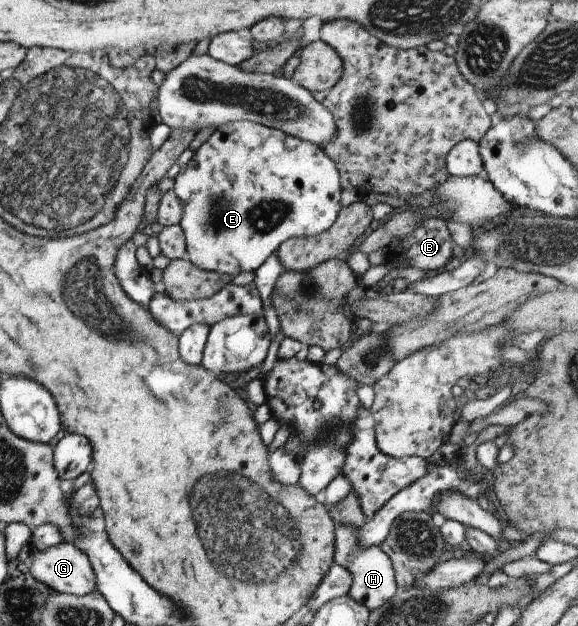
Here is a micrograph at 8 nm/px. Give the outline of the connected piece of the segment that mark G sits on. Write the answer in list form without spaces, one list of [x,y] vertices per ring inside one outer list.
[[[61,541],[55,547],[46,548],[44,551],[33,550],[26,567],[38,581],[46,584],[53,592],[83,596],[97,591],[96,576],[89,557],[73,543]]]

